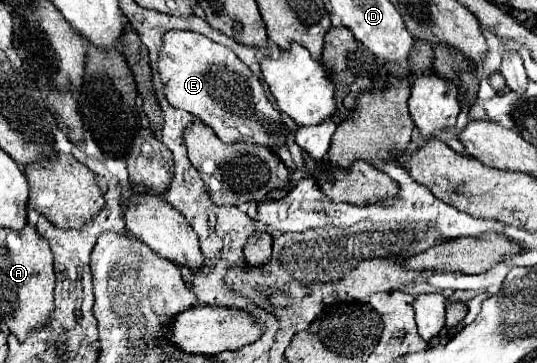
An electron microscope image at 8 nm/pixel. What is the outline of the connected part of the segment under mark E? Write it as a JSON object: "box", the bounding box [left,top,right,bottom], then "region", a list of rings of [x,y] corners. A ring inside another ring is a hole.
{"box":[157,30,287,148],"region":[[[169,30],[163,34],[157,72],[161,76],[163,94],[167,102],[175,108],[187,110],[189,114],[197,116],[203,124],[213,128],[213,132],[223,142],[259,142],[261,146],[269,146],[269,148],[275,144],[285,144],[287,138],[285,138],[281,114],[267,100],[259,78],[233,54],[231,48],[217,44],[199,32]]]}

